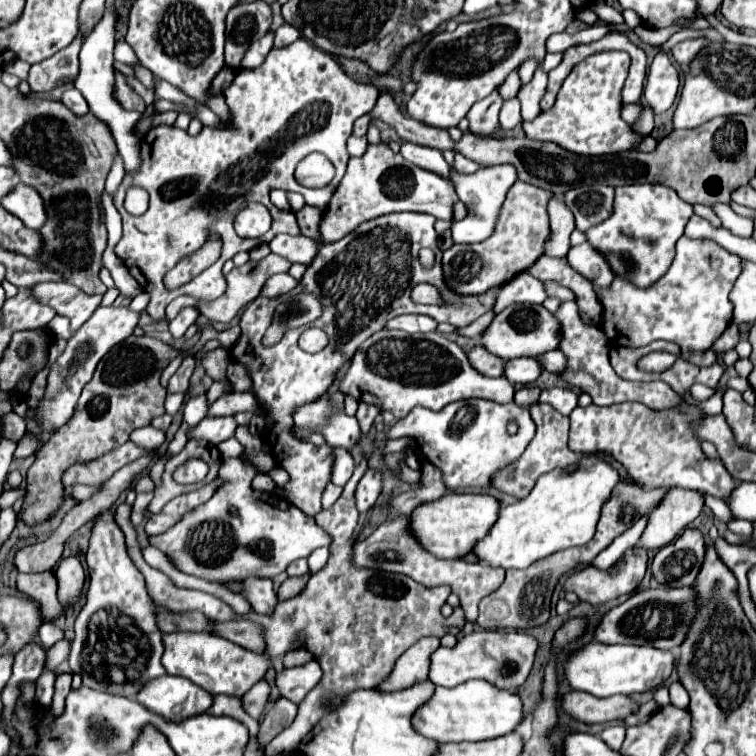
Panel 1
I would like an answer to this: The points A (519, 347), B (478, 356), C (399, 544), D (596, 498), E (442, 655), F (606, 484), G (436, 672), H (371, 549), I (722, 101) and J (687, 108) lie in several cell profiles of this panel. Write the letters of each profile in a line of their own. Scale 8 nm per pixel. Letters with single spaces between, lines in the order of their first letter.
A
B
C H
D F
E G
I J

